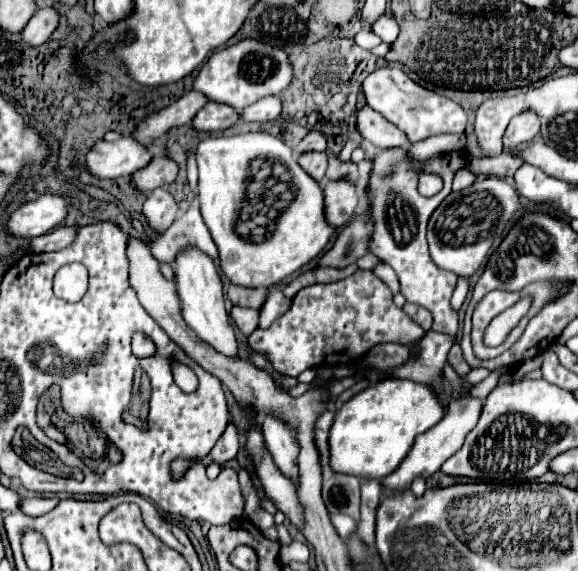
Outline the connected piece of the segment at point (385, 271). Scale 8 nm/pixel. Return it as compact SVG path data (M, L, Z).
M380 262L376 268L372 268L372 274L380 278L392 290L392 294L398 294L398 278L396 278L396 272L388 264Z

